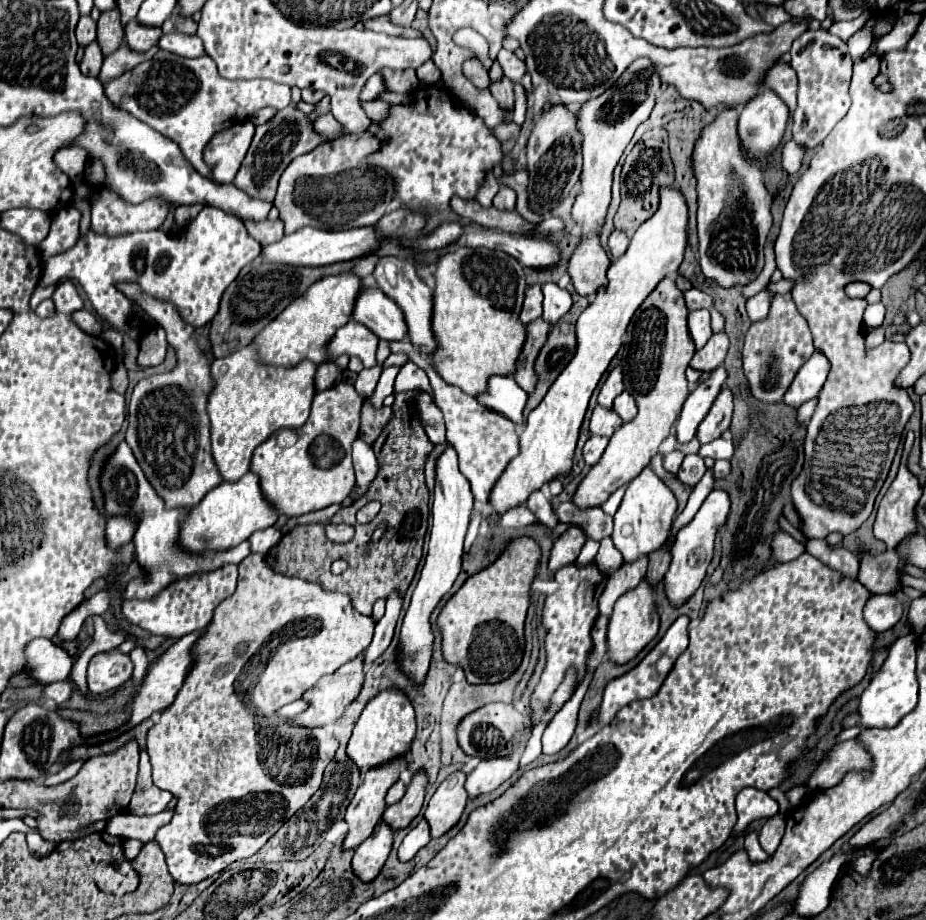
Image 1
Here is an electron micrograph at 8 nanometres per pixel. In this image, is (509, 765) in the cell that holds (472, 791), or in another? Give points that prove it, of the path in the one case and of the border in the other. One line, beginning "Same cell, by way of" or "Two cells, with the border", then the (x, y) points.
Same cell, by way of (473, 786)

